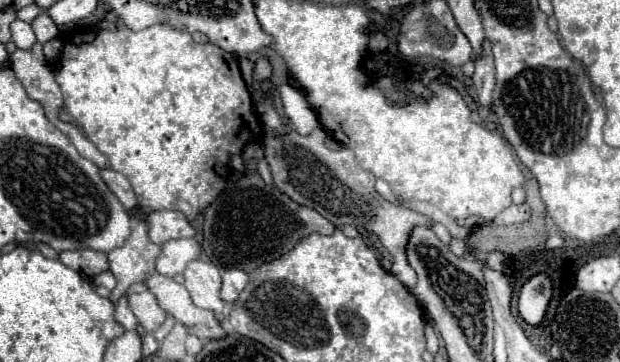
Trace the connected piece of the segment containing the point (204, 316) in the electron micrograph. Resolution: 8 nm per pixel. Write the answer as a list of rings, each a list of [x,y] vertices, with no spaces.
[[[151,273],[147,279],[143,279],[143,283],[157,297],[161,309],[183,323],[191,335],[197,335],[199,339],[227,337],[223,323],[211,311],[197,307],[191,301],[189,291],[183,285],[175,283],[171,277]]]

